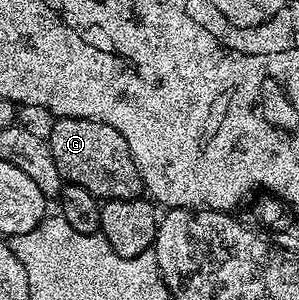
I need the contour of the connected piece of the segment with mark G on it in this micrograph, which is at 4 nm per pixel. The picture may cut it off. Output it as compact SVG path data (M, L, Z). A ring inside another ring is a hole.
M55 118L52 123L49 141L64 183L80 185L98 200L129 200L144 193L129 144L125 144L125 136L117 128L88 118Z

